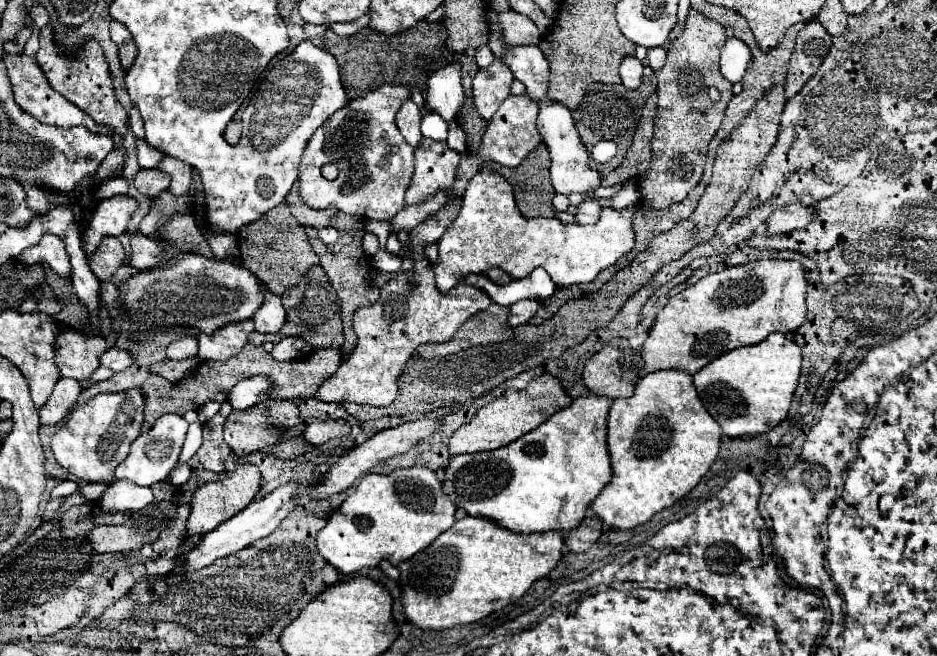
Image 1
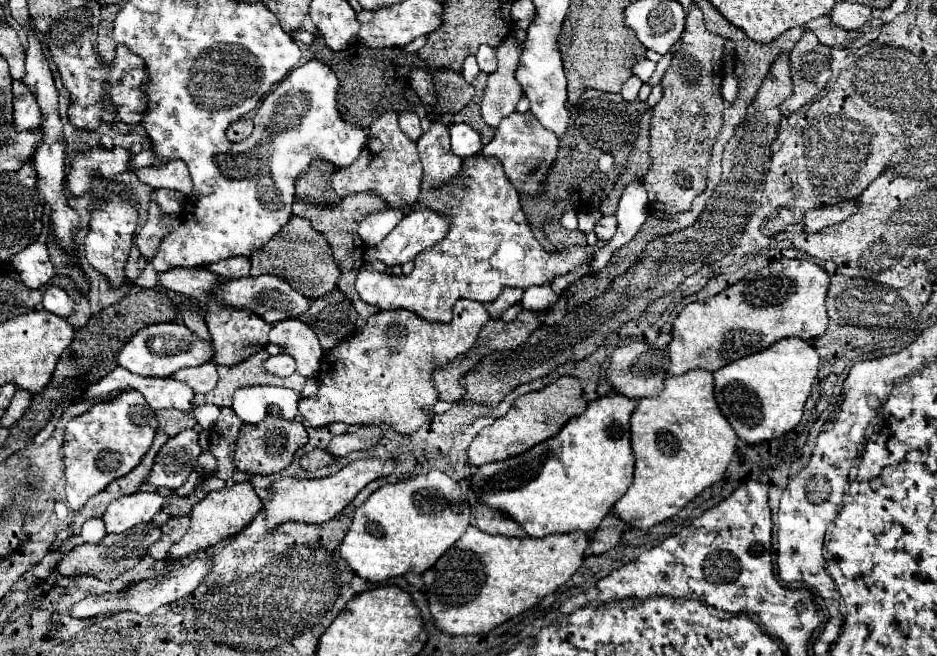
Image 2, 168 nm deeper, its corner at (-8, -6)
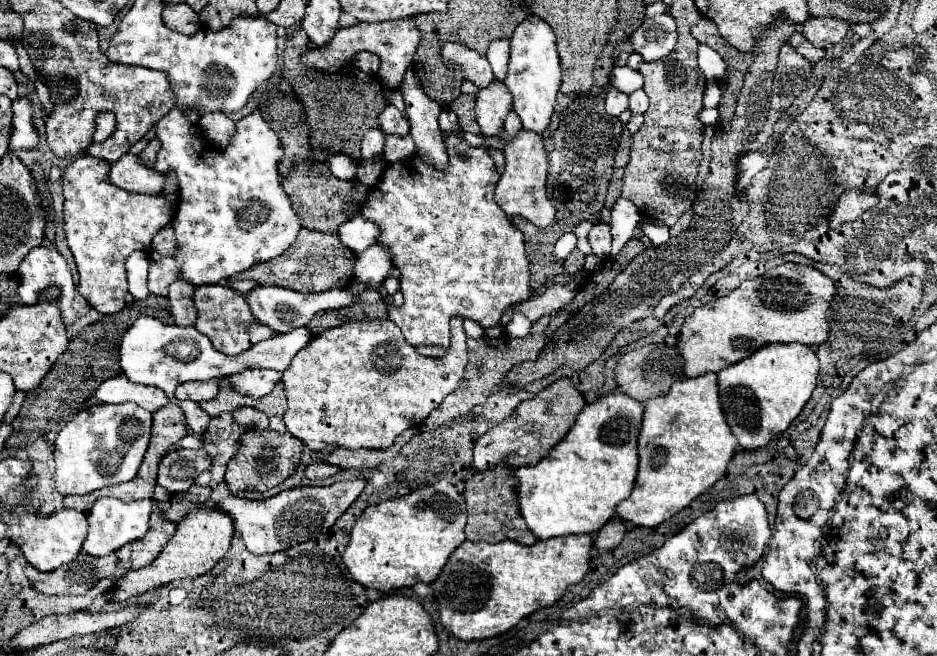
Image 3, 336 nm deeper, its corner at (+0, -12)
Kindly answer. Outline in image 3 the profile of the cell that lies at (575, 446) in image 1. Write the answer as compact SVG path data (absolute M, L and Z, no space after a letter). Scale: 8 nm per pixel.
M612 391L594 403L586 405L568 435L550 451L548 457L540 459L536 465L526 465L514 469L516 479L516 495L520 505L520 515L524 517L528 529L536 535L536 539L552 539L572 533L596 533L604 527L604 523L614 515L614 507L628 499L636 473L638 473L638 429L642 423L644 405L622 391Z

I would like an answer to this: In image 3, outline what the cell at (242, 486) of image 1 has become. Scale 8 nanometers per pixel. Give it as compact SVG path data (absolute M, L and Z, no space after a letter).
M200 507L194 513L186 515L174 533L174 537L168 541L168 545L162 549L162 553L144 569L130 569L114 587L114 601L126 601L132 595L150 591L158 585L186 579L186 577L198 577L206 571L210 571L218 559L222 559L232 543L234 537L234 519L230 515L222 515L216 507Z

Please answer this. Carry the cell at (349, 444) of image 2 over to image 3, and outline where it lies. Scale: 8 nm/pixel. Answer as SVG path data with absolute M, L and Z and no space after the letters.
M394 443L388 449L358 449L350 451L346 447L336 447L328 455L330 465L338 465L342 469L364 469L364 467L376 467L388 459L392 459L400 451L400 443Z

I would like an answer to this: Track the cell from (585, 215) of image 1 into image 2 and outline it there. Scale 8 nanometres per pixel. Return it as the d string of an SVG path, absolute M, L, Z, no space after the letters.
M614 215L602 217L602 219L598 221L598 225L594 227L594 233L598 235L600 241L608 243L608 241L614 237L614 233L616 233L616 217L614 217Z

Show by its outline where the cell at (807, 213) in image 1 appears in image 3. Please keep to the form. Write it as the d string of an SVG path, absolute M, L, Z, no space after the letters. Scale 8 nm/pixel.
M850 189L840 197L840 201L838 201L838 205L836 205L836 209L830 217L828 227L836 229L846 221L854 221L864 211L874 207L876 203L878 203L878 197L874 193L866 193L866 191L860 191L860 189Z

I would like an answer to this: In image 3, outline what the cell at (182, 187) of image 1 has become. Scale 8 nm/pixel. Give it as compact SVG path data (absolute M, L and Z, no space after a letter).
M126 153L110 165L110 183L132 193L158 195L164 193L166 175L142 165L136 155Z

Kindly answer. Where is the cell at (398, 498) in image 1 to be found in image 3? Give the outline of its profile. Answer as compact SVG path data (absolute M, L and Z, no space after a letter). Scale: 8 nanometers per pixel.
M448 481L426 485L404 497L368 505L356 519L342 555L348 573L364 587L388 593L390 589L432 583L450 553L466 539L466 503Z

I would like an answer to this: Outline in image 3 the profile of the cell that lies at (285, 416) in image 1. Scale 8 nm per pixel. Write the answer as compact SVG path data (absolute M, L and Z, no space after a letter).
M246 431L240 439L240 447L230 459L226 469L226 483L232 493L236 491L266 491L270 487L280 485L286 477L290 477L302 457L302 441L294 439L290 433L276 433L276 431Z

